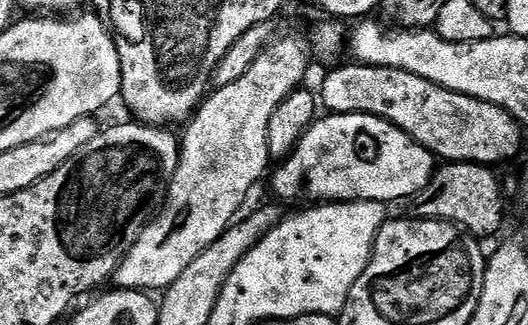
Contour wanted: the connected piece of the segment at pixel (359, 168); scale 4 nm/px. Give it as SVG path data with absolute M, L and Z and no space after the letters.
M333 113L313 121L296 150L275 166L276 174L275 169L271 174L272 189L281 202L393 203L403 197L415 198L430 183L437 168L438 161L432 152L386 119L365 113Z

